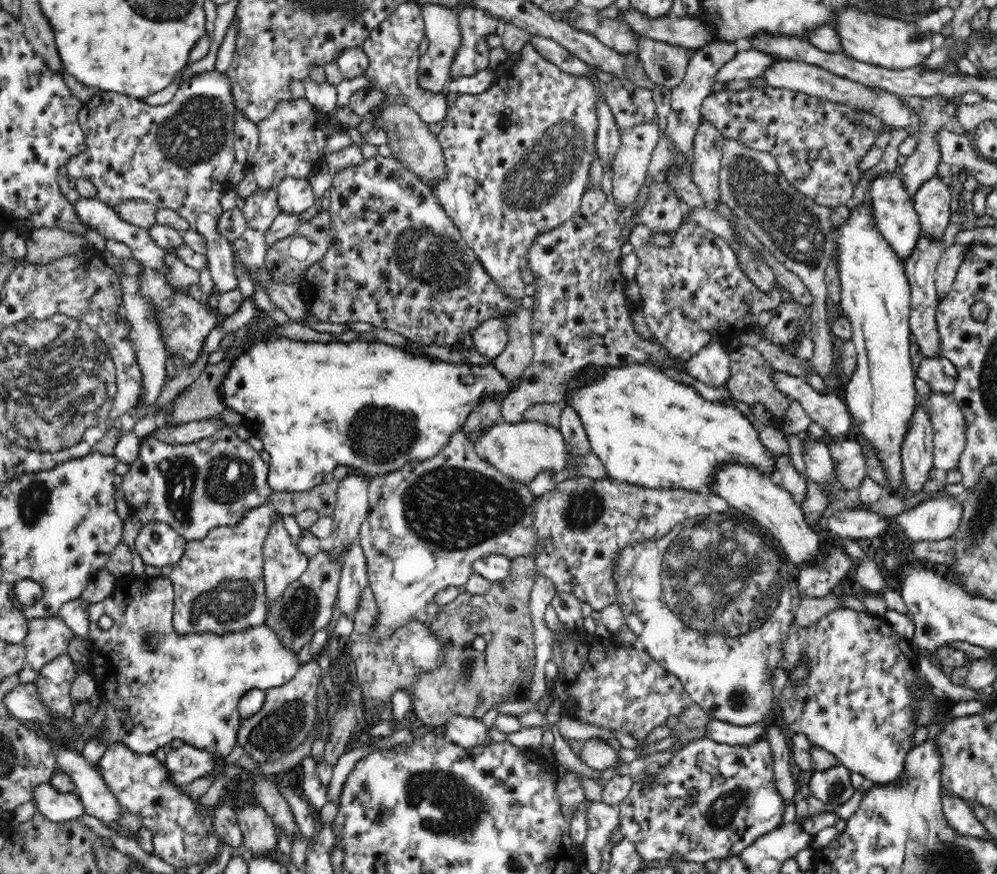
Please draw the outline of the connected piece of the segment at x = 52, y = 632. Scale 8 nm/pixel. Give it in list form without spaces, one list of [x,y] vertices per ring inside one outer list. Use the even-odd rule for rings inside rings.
[[[56,615],[29,619],[28,634],[23,643],[25,662],[35,671],[40,671],[44,665],[67,652],[70,638],[74,635],[74,631]]]

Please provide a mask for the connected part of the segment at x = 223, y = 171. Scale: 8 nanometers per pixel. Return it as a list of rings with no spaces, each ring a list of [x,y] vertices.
[[[216,68],[213,71],[206,71],[199,75],[194,75],[191,79],[181,82],[172,101],[164,104],[164,106],[149,106],[143,100],[133,98],[132,96],[128,97],[124,94],[96,89],[92,99],[86,102],[86,104],[83,104],[83,108],[80,110],[80,114],[78,114],[80,128],[84,131],[84,136],[86,137],[86,150],[82,150],[80,154],[72,156],[64,170],[70,179],[86,178],[86,180],[90,180],[96,187],[96,197],[106,204],[106,206],[113,207],[120,204],[120,202],[124,202],[124,200],[138,198],[146,202],[151,202],[157,209],[167,208],[175,210],[188,221],[190,229],[199,232],[206,239],[207,268],[210,269],[211,278],[213,279],[216,290],[219,293],[223,293],[234,290],[234,288],[238,289],[238,281],[236,281],[236,276],[234,275],[234,251],[232,243],[224,235],[220,234],[217,229],[218,217],[223,213],[219,200],[222,197],[222,192],[224,192],[224,182],[228,182],[230,168],[234,166],[235,162],[234,121],[236,121],[237,112],[230,79],[228,75],[218,72]]]

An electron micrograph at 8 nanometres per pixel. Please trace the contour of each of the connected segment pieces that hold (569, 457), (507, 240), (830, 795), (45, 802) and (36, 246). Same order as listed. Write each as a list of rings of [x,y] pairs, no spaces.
[[[502,420],[490,425],[476,440],[473,446],[479,458],[486,460],[494,466],[504,477],[524,482],[529,485],[534,478],[544,472],[544,469],[551,474],[562,478],[568,469],[574,469],[581,476],[590,479],[605,478],[607,470],[603,463],[591,451],[584,457],[577,458],[570,446],[566,447],[559,428],[552,428],[546,423],[539,421],[518,422],[518,424],[506,423]]]
[[[529,43],[520,50],[518,60],[507,58],[503,62],[504,64],[495,71],[496,75],[492,86],[475,95],[460,95],[459,98],[456,98],[454,106],[449,108],[446,119],[441,122],[442,130],[435,135],[442,147],[443,156],[445,156],[446,174],[445,179],[438,182],[438,186],[431,186],[431,191],[437,198],[439,205],[442,206],[450,220],[455,224],[455,227],[461,232],[466,247],[475,253],[481,265],[498,283],[502,291],[519,301],[524,296],[524,287],[527,285],[522,279],[522,272],[528,268],[528,254],[532,242],[539,234],[554,230],[554,228],[568,222],[570,218],[578,213],[583,194],[588,189],[588,176],[590,176],[588,172],[590,172],[590,166],[592,166],[592,160],[594,160],[595,140],[599,127],[599,121],[597,120],[598,102],[596,99],[598,98],[598,89],[594,87],[594,83],[588,77],[562,72],[553,62],[538,54]]]
[[[843,764],[813,771],[809,781],[810,793],[824,804],[842,805],[855,793],[850,773]]]
[[[49,781],[34,788],[32,800],[37,804],[37,811],[52,822],[74,821],[85,812],[85,806],[77,794],[58,792]]]
[[[58,227],[32,229],[26,238],[27,253],[24,258],[32,264],[50,264],[52,260],[77,254],[88,246],[87,240]]]

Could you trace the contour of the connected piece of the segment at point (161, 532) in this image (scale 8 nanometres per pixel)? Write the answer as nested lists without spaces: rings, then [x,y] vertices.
[[[162,522],[143,526],[135,539],[135,550],[148,566],[175,565],[182,558],[187,540]]]

